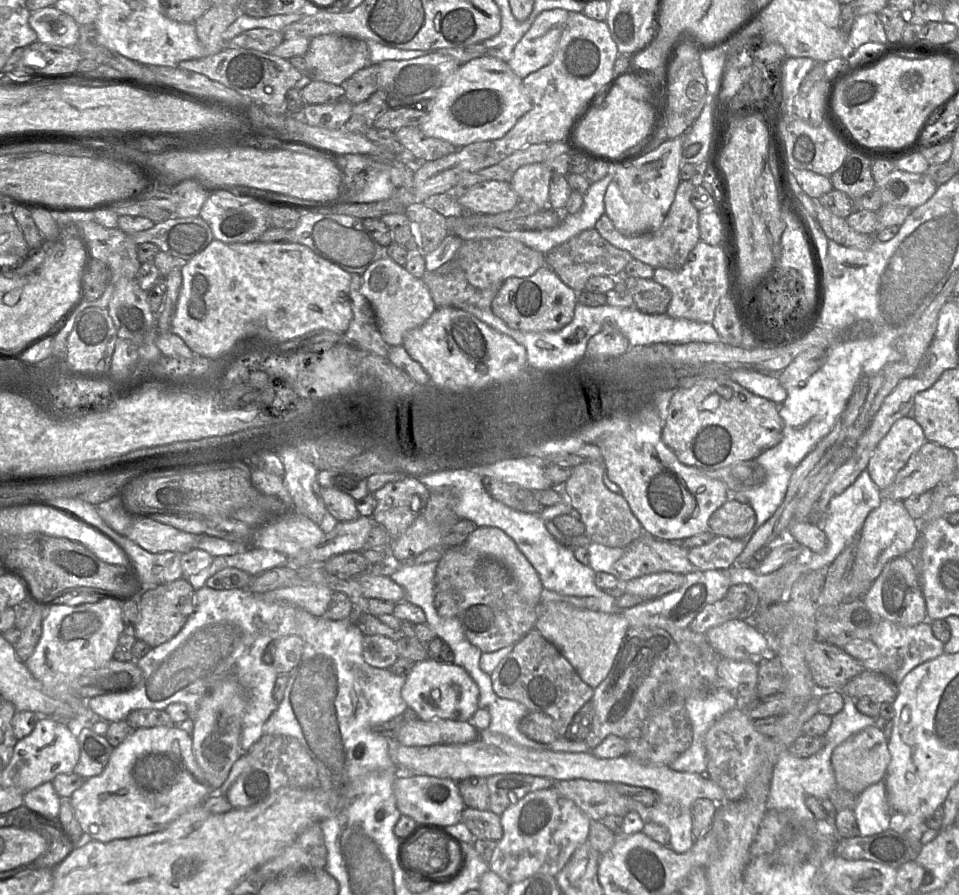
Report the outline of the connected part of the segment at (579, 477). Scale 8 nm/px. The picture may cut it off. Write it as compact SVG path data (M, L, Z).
M586 462L572 468L563 492L571 506L580 514L585 534L592 543L612 548L626 548L643 534L643 528L621 494L611 492L603 482L604 462Z

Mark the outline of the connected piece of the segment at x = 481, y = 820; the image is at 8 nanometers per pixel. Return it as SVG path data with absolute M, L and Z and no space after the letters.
M465 807L461 822L473 834L475 840L499 841L503 836L500 816L490 810L481 811Z

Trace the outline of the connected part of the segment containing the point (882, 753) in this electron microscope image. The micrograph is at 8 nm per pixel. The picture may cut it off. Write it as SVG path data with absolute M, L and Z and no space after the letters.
M869 726L838 745L833 750L831 763L837 786L860 795L869 786L884 780L890 761L885 735L876 726Z

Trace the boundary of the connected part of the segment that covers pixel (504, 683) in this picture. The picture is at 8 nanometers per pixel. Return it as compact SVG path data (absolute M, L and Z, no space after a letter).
M532 629L514 644L512 651L500 661L490 676L493 690L497 696L517 701L527 707L529 711L549 715L555 723L558 738L565 735L574 716L588 701L591 701L594 695L594 689L582 681L569 661L536 629Z

